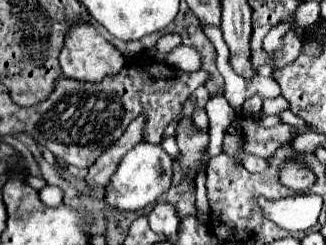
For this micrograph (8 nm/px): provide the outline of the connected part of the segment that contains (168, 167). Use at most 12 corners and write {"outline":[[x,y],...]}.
{"outline":[[153,143],[125,155],[105,187],[115,211],[141,211],[173,179],[173,157]]}

